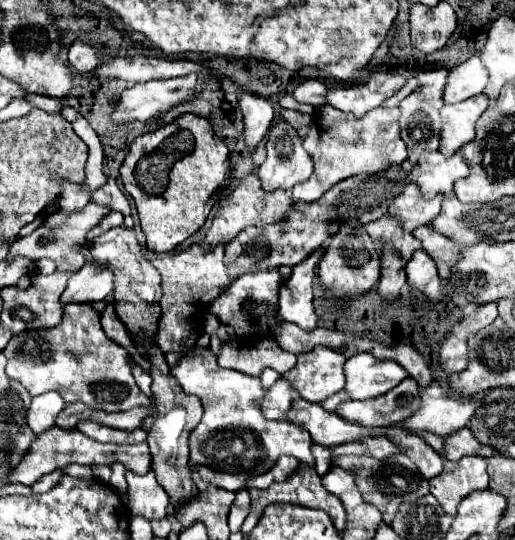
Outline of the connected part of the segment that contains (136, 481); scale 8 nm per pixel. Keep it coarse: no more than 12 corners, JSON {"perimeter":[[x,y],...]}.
{"perimeter":[[127,470],[129,514],[161,520],[169,496],[155,474]]}

